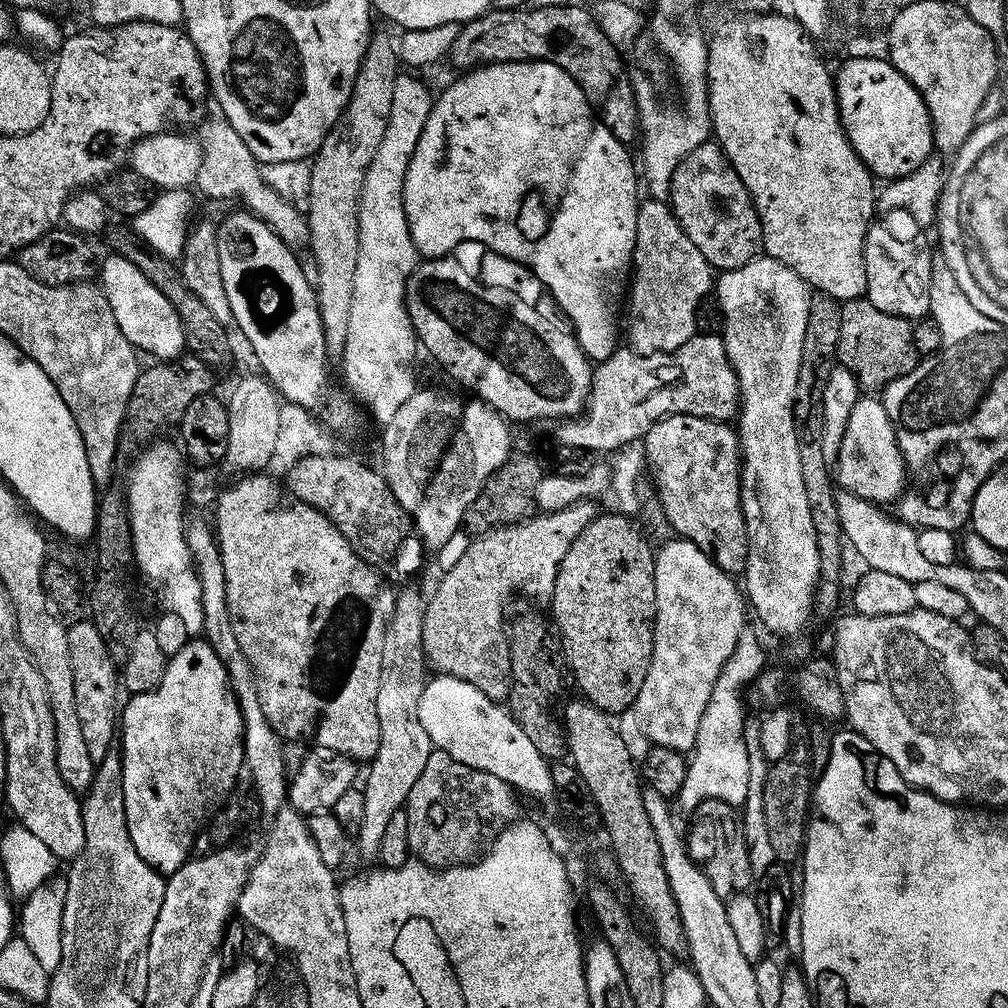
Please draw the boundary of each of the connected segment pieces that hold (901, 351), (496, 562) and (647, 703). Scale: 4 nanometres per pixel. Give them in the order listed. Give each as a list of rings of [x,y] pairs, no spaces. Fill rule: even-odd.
[[[866,298],[843,301],[840,313],[842,326],[838,330],[835,359],[856,375],[861,389],[882,390],[892,380],[914,370],[918,355],[912,333],[913,321],[905,316],[886,314],[886,310],[878,310],[878,306]]]
[[[589,498],[580,500],[576,504],[570,505],[569,508],[563,508],[557,512],[540,512],[532,515],[527,520],[518,521],[516,524],[506,524],[499,528],[494,528],[484,535],[472,538],[469,546],[466,549],[466,554],[450,570],[446,570],[439,577],[441,580],[437,582],[436,589],[432,592],[432,597],[427,597],[424,605],[424,621],[422,622],[422,646],[424,654],[429,665],[436,667],[437,673],[445,676],[453,676],[454,678],[462,678],[466,682],[470,682],[474,686],[478,686],[482,690],[482,694],[486,694],[491,700],[504,702],[511,697],[512,694],[512,649],[510,643],[510,632],[504,629],[504,592],[521,592],[524,596],[544,596],[551,597],[554,590],[554,582],[556,575],[560,569],[559,563],[562,558],[566,558],[566,550],[570,550],[570,546],[574,546],[574,538],[578,538],[578,534],[582,534],[582,530],[586,530],[586,526],[592,520],[595,520],[598,515],[596,509],[597,501]]]
[[[671,538],[665,542],[661,548],[655,549],[654,555],[656,565],[654,566],[654,590],[656,591],[656,625],[654,626],[654,650],[652,651],[652,661],[648,667],[646,678],[642,682],[642,690],[638,690],[638,698],[636,699],[635,711],[640,711],[640,724],[644,727],[646,735],[652,739],[653,745],[661,744],[670,750],[678,750],[685,754],[691,753],[696,747],[696,739],[698,738],[698,726],[702,722],[702,714],[706,710],[706,706],[712,697],[714,686],[718,682],[720,672],[726,666],[728,656],[734,654],[734,650],[740,641],[740,635],[746,630],[744,624],[744,608],[746,612],[746,596],[742,591],[741,585],[737,583],[728,573],[722,571],[717,564],[712,561],[712,557],[706,555],[702,550],[698,550],[698,546],[694,546],[694,542],[683,538]]]

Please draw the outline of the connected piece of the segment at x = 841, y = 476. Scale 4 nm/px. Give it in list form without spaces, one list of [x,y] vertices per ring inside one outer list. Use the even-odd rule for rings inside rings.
[[[872,394],[861,395],[860,401],[850,410],[850,418],[844,427],[840,449],[836,451],[834,457],[834,480],[843,491],[853,492],[856,496],[861,496],[863,500],[870,500],[877,506],[888,506],[888,503],[899,501],[906,491],[906,483],[910,473],[904,463],[904,456],[900,453],[900,448],[896,444],[896,428],[892,420],[886,414],[883,399],[876,400]]]

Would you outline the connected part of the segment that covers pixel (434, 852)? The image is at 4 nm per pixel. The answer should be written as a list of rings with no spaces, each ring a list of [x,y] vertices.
[[[434,750],[430,758],[426,758],[426,766],[405,800],[408,849],[419,863],[431,864],[433,868],[467,864],[477,855],[476,840],[482,839],[483,836],[491,837],[497,830],[513,823],[519,817],[516,815],[520,812],[520,804],[516,799],[516,789],[511,784],[502,782],[502,778],[494,778],[494,774],[486,774],[486,770],[474,770],[450,758],[450,754]]]

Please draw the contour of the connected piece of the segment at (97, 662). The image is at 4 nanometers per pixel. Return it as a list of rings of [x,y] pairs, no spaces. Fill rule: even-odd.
[[[85,618],[76,624],[67,625],[67,629],[70,670],[74,674],[74,698],[78,698],[78,719],[90,758],[98,766],[106,758],[106,754],[113,751],[114,741],[118,736],[118,665],[91,619]]]

